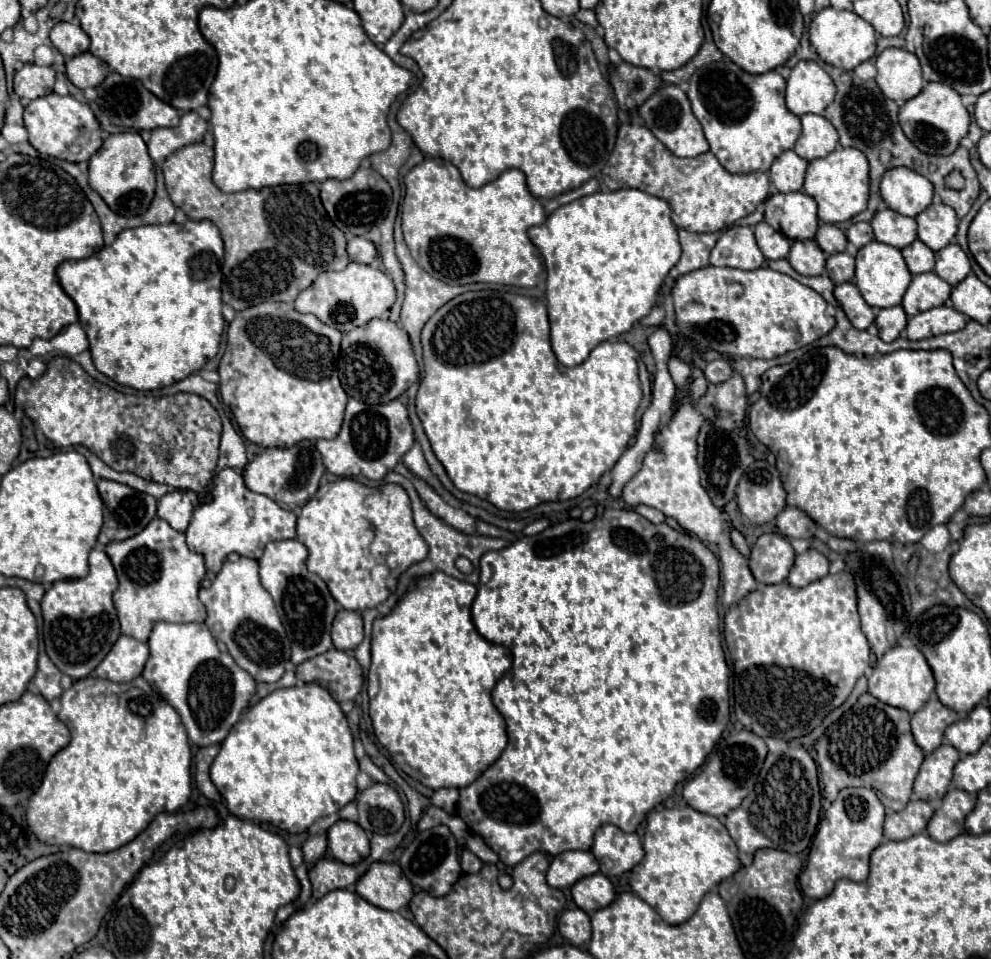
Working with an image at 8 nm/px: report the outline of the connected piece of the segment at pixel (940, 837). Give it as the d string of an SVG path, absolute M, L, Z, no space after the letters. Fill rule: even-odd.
M949 789L943 797L943 805L933 813L933 817L927 823L927 833L935 841L949 841L955 835L963 833L963 821L967 813L975 807L975 793L973 797L967 791L961 789Z

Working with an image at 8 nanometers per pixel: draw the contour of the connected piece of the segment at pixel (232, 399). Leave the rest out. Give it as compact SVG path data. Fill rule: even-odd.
M261 303L237 313L237 317L229 323L227 351L219 363L219 391L221 399L231 407L233 417L245 439L261 447L291 447L303 439L333 439L339 433L347 403L347 393L343 391L337 375L341 337L341 331L321 323L315 315L299 313L283 303ZM269 333L281 335L281 351L273 349L271 353L267 349ZM291 339L299 339L303 341L303 345L291 347Z

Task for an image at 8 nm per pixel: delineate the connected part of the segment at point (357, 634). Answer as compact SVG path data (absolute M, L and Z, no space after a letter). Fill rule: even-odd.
M341 609L335 615L333 627L331 627L331 639L335 649L341 651L353 651L363 641L363 621L357 611Z

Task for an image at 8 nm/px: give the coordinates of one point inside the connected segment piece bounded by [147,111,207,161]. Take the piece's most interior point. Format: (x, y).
(191, 128)

